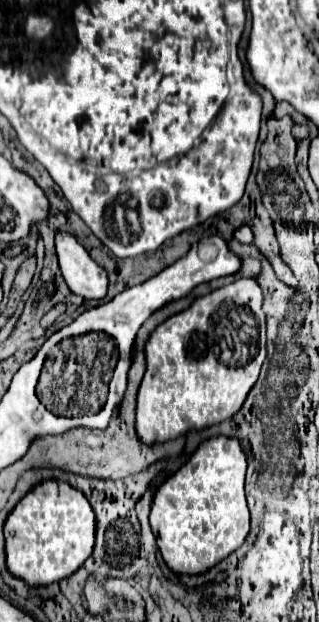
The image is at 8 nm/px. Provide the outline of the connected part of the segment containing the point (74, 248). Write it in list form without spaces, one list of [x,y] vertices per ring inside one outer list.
[[[57,232],[55,236],[59,266],[71,292],[85,300],[103,300],[107,294],[107,272],[87,254],[75,236]]]

